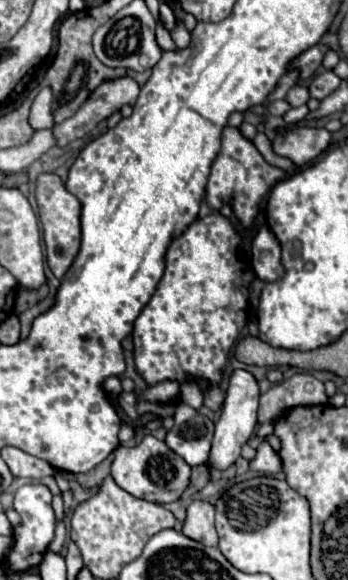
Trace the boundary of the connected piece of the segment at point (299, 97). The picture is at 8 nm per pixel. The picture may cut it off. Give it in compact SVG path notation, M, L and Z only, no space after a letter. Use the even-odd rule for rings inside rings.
M293 86L293 88L287 92L287 96L285 96L285 102L287 102L289 106L293 106L293 108L305 104L307 100L309 100L309 92L307 92L307 88L303 88L303 86Z

